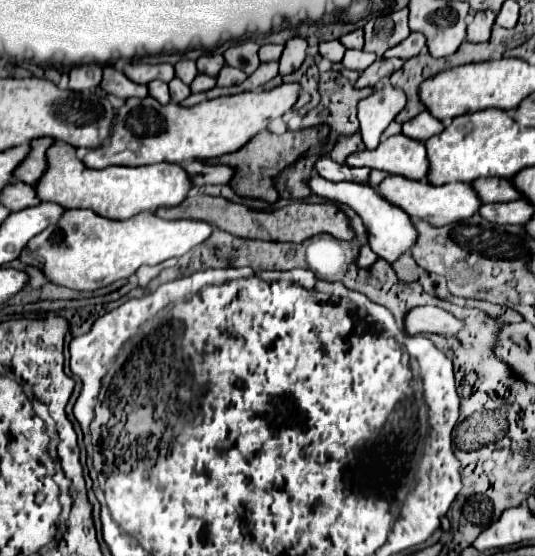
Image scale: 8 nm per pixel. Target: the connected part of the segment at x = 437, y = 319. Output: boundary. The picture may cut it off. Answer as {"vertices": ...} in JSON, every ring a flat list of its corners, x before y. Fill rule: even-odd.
{"vertices":[[437,306,413,308,405,318,405,328,409,334,445,334,455,336,465,328,465,322,455,318]]}

